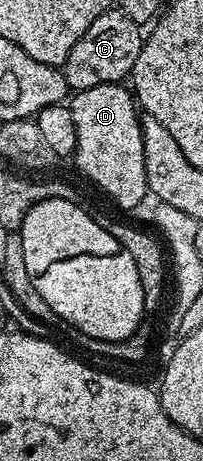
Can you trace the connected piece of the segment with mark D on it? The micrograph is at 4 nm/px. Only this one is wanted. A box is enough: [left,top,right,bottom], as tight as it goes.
[68,82,144,213]

